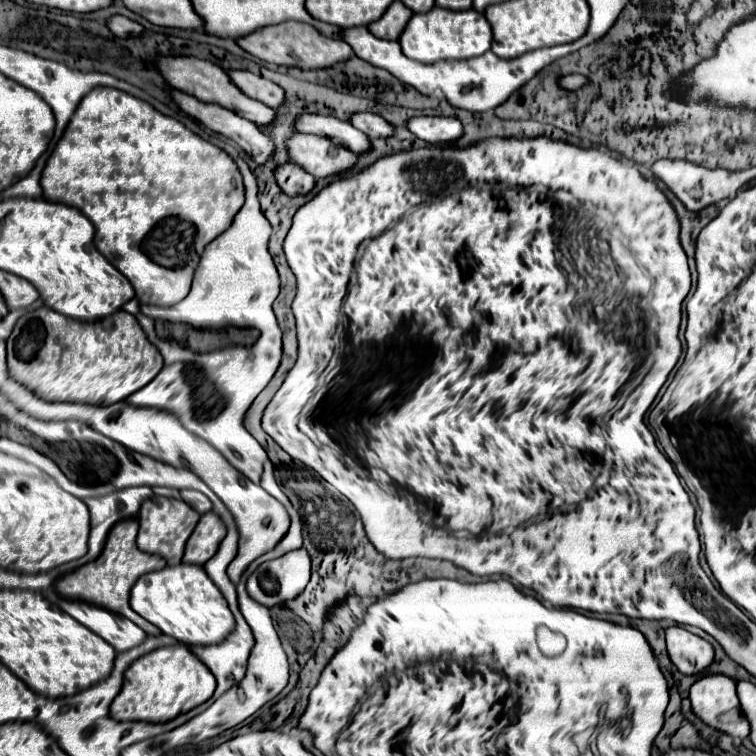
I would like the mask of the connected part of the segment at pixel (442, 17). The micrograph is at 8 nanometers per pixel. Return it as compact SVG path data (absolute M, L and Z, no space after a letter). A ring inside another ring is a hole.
M434 6L430 12L414 14L398 42L408 58L424 64L432 64L438 60L468 60L490 50L492 28L486 16L476 10L448 10Z

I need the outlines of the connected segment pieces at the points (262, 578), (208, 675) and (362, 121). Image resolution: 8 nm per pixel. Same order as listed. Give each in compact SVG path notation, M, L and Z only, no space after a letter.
M306 548L286 552L280 558L260 564L248 578L248 594L264 604L276 606L296 598L310 580L310 556Z
M182 644L164 646L140 656L124 674L124 686L110 704L110 716L114 720L138 720L138 722L170 722L178 714L186 714L192 708L204 704L216 688L216 680L208 668Z
M354 112L348 122L364 132L368 138L388 138L394 132L394 128L380 114L374 112Z

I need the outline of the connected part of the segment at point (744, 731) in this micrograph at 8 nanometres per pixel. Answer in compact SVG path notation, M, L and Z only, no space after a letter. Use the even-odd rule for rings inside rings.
M724 674L698 678L690 688L690 700L694 714L708 726L734 738L748 736L748 720L740 710L736 682L732 678Z

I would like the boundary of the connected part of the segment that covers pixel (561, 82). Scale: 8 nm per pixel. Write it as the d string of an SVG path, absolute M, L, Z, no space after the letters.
M568 74L558 78L558 86L564 90L578 90L582 84L586 84L586 78L580 74Z

